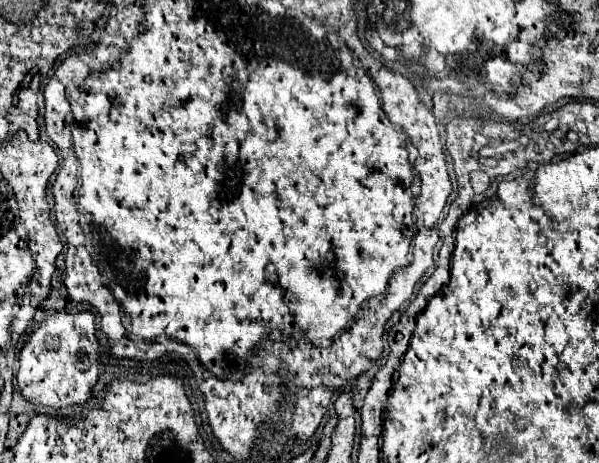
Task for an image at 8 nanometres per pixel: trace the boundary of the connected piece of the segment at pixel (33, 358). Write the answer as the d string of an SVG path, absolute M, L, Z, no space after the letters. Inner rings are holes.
M78 310L46 314L42 324L32 330L28 342L20 350L20 368L16 380L22 396L32 404L48 408L84 406L100 374L100 348L94 312Z

